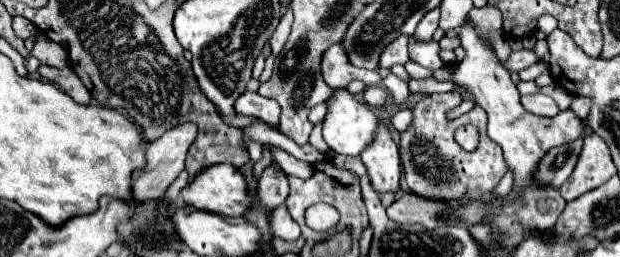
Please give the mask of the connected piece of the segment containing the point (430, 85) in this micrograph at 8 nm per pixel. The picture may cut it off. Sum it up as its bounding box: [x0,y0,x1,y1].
[409,77,453,95]

